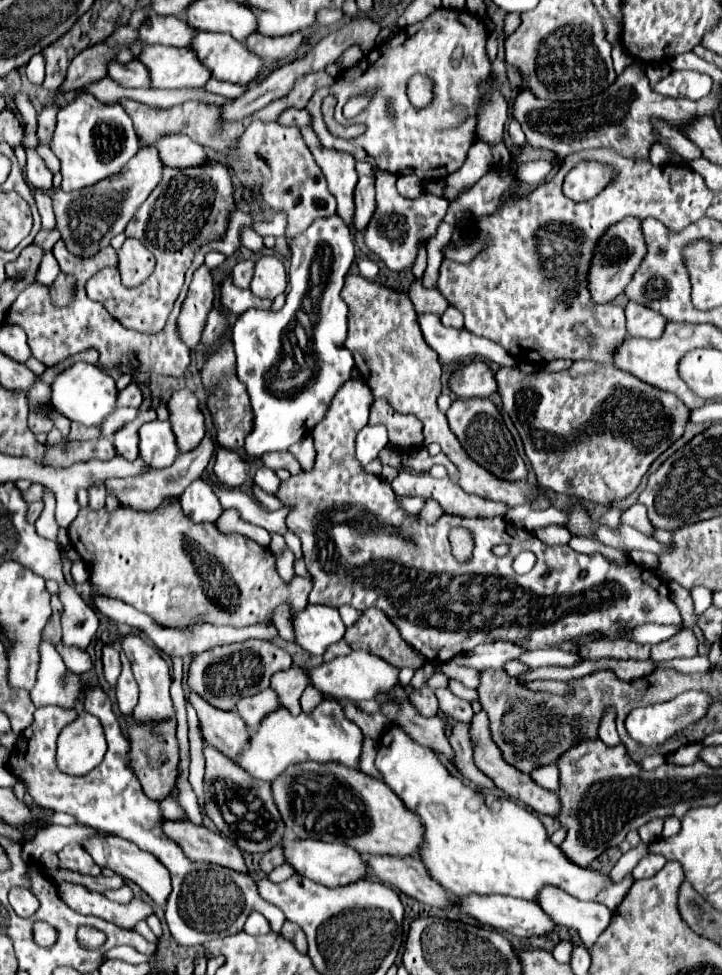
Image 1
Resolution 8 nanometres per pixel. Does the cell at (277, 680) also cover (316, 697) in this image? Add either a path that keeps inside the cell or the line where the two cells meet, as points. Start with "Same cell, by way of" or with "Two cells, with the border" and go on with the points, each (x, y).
Two cells, with the border (302, 711), (300, 699), (303, 695), (303, 692), (305, 691), (305, 688), (310, 683)

